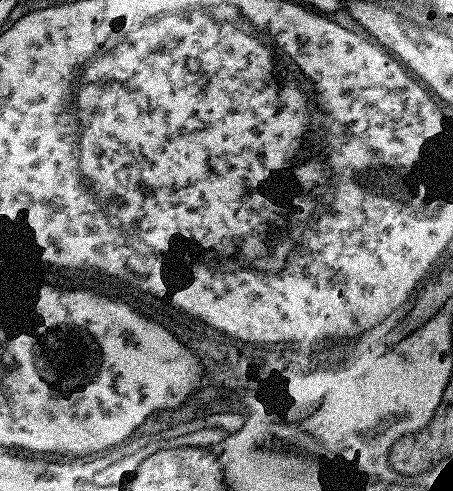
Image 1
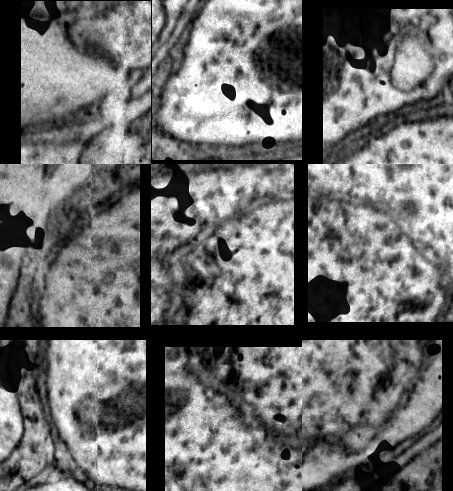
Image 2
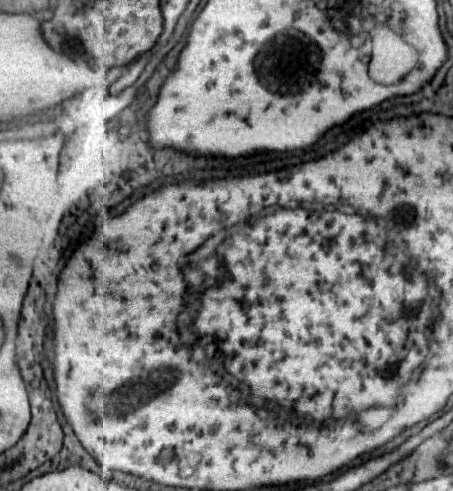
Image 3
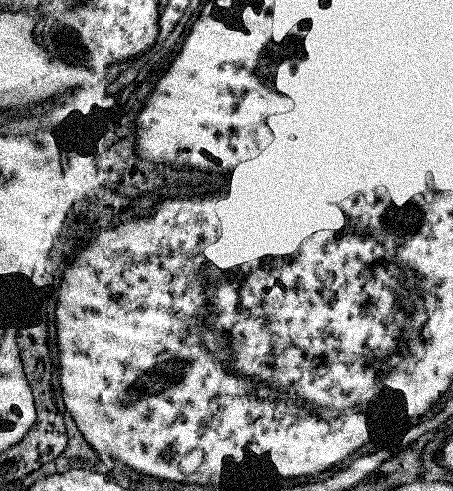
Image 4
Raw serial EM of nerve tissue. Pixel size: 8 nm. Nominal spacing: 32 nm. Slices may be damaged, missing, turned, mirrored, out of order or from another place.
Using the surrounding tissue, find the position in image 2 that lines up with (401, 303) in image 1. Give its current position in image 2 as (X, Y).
(41, 303)

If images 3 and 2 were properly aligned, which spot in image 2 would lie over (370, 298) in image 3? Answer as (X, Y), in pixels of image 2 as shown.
(375, 292)

